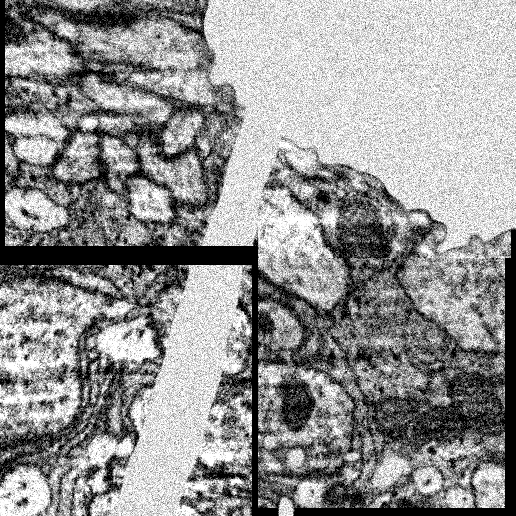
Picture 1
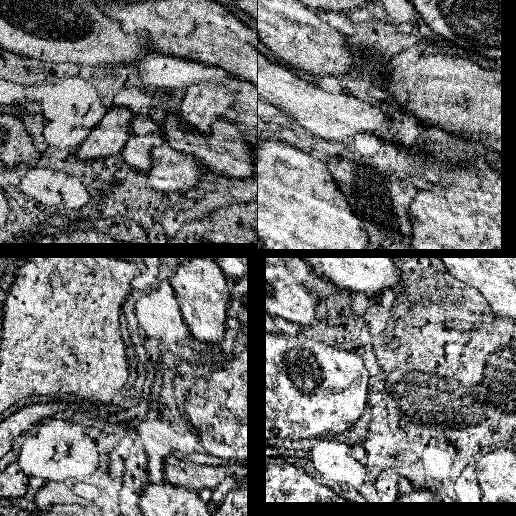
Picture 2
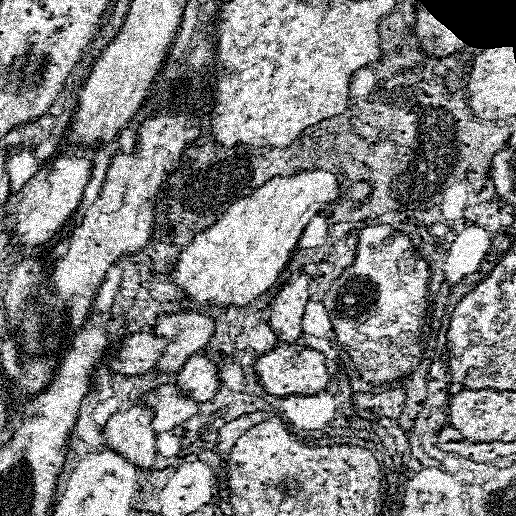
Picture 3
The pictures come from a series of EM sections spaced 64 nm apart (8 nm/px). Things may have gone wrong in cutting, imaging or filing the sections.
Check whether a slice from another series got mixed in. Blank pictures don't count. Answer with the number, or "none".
none

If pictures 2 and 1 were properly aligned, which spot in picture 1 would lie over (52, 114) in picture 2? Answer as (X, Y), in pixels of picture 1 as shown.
(17, 128)

